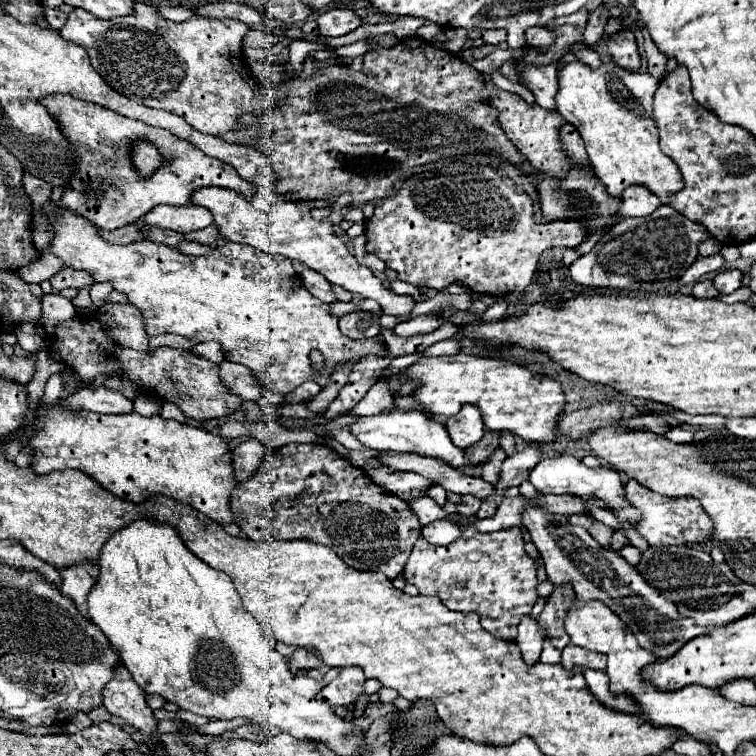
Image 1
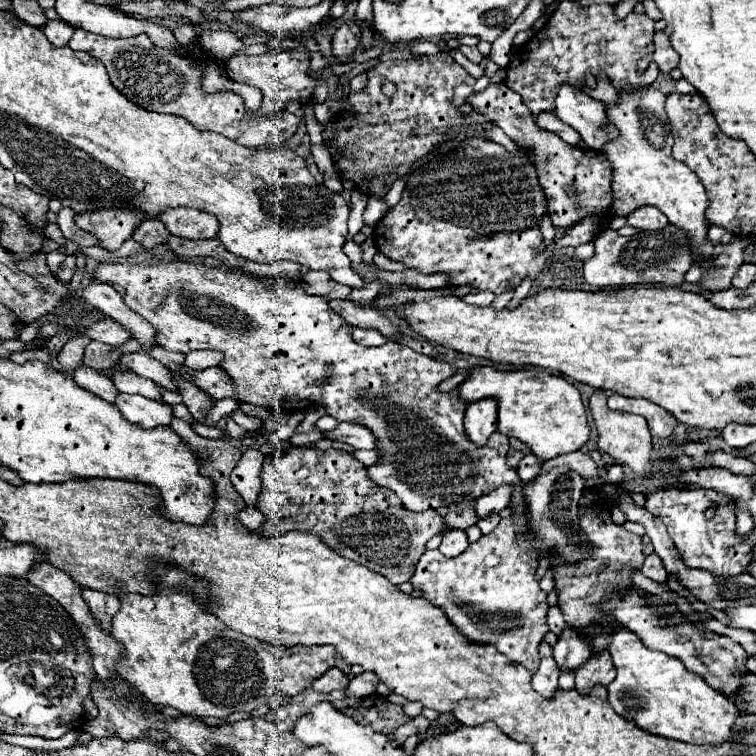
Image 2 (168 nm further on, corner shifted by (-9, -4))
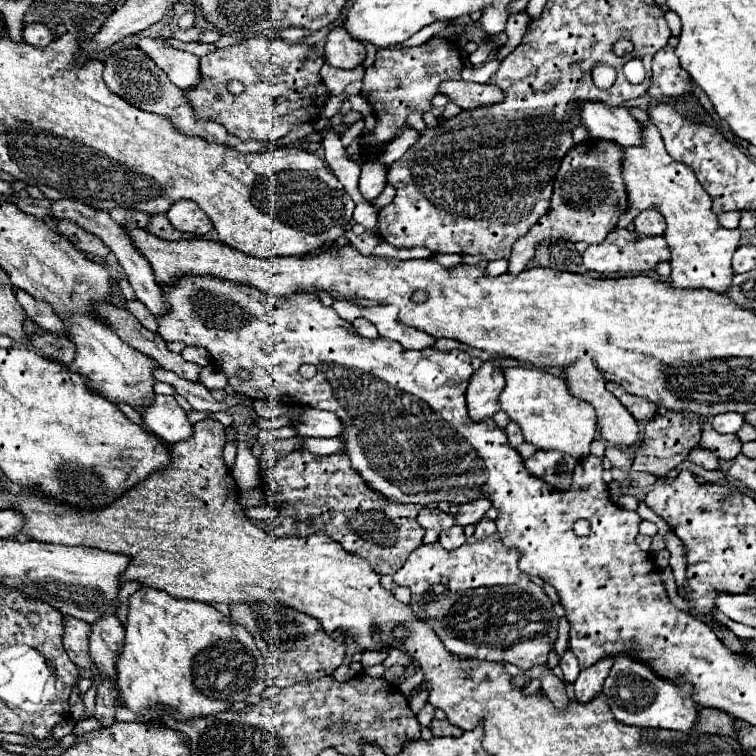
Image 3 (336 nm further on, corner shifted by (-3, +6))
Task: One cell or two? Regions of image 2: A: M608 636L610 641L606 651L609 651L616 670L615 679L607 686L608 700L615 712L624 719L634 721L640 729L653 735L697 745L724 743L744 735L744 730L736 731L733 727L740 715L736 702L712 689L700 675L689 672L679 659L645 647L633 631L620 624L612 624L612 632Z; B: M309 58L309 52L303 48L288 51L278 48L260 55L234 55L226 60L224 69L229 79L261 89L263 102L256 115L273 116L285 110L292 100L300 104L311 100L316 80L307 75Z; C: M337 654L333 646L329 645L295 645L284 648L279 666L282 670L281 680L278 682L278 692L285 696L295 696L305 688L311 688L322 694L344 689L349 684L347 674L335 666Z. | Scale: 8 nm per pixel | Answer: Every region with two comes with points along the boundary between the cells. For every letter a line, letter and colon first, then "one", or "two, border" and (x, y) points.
A: one
B: one
C: two, border (334, 666), (331, 666), (317, 677), (309, 687)

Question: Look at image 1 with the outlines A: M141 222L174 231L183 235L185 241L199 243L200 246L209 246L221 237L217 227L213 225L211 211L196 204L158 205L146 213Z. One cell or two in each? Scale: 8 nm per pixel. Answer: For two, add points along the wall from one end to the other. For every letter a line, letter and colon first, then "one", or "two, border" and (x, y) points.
A: two, border (212, 225), (210, 224), (204, 228), (187, 232), (183, 236)

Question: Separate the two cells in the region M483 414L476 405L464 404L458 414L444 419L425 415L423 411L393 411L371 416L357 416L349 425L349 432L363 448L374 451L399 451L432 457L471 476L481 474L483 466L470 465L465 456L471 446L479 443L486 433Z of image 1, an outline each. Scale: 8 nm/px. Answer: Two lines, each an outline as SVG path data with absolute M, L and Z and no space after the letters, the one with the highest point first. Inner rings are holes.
M464 404L458 414L444 419L444 424L452 443L465 451L479 443L487 430L481 410L471 404Z
M390 410L390 412L377 415L357 416L355 421L349 425L349 432L352 432L353 438L356 438L363 448L373 449L374 451L399 451L432 457L471 476L479 476L483 468L482 465L475 466L466 462L467 451L452 443L444 421L436 419L433 415L425 415L423 411Z

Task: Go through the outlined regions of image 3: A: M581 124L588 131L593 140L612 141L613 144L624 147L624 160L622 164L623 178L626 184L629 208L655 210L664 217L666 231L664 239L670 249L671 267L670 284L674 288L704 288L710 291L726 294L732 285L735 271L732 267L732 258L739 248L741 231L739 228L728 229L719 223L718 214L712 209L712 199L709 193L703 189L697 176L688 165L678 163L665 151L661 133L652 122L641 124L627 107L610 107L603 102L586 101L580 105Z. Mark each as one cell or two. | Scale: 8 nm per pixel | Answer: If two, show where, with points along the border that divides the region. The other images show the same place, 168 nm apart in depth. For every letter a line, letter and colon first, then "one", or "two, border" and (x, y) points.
A: two, border (642, 124), (641, 144), (624, 148)

